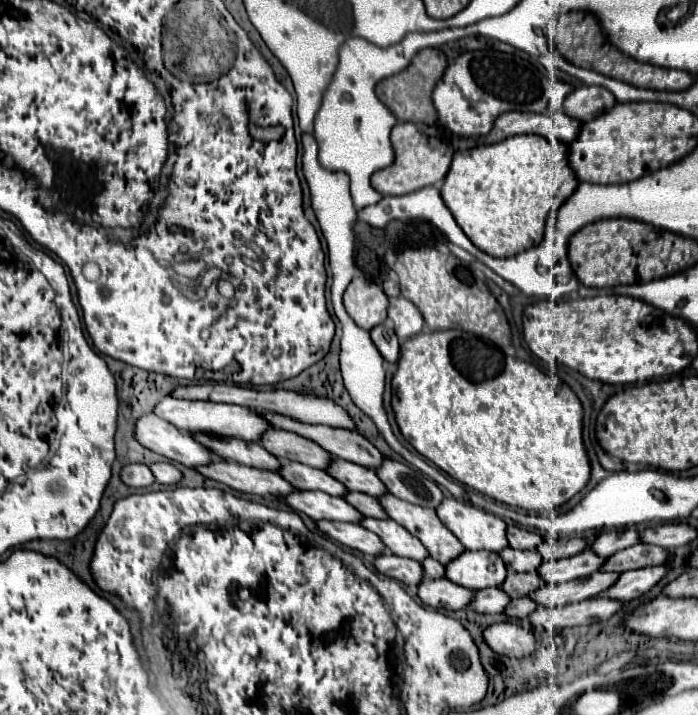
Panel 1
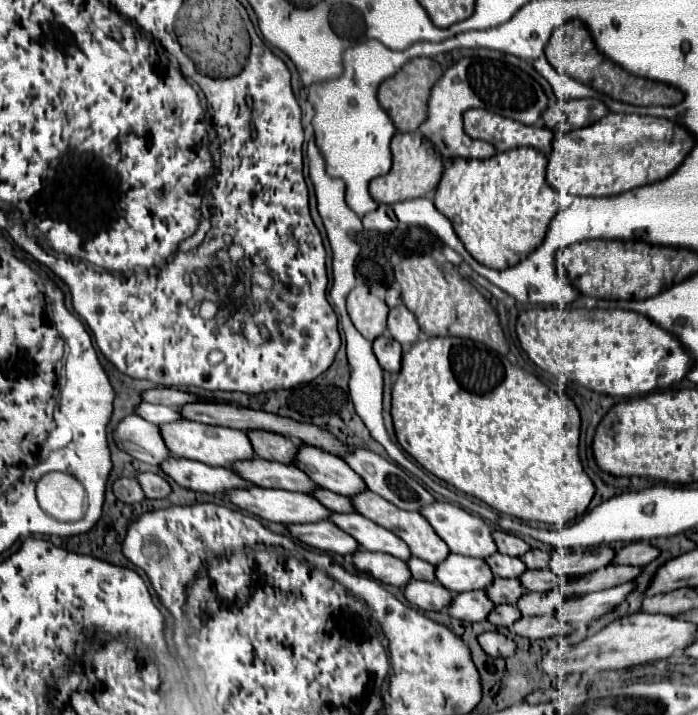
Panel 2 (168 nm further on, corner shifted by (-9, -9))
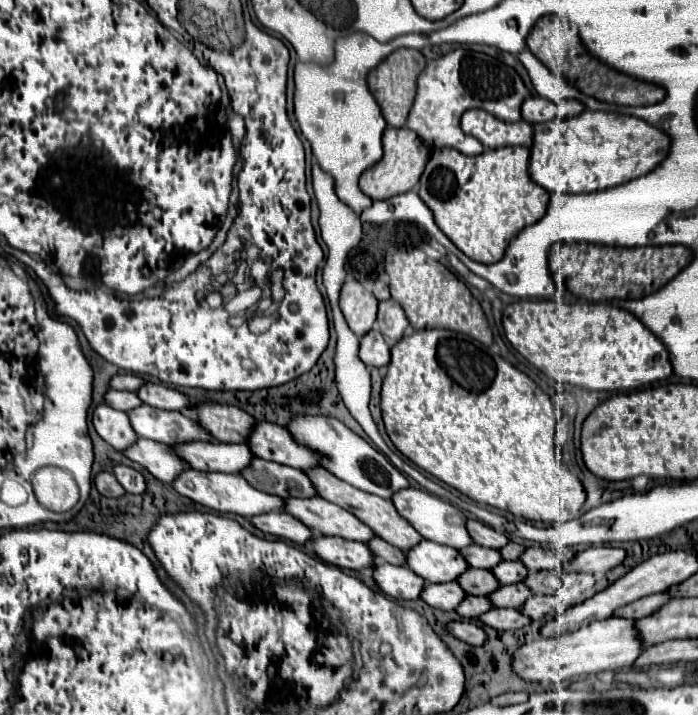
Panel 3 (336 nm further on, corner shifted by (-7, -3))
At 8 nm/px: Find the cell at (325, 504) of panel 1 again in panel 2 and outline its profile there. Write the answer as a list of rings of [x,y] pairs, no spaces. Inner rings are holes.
[[[259,486],[253,488],[235,488],[231,492],[223,492],[223,500],[235,504],[237,508],[255,514],[263,520],[269,522],[281,522],[281,524],[303,524],[303,522],[317,522],[317,520],[327,520],[329,518],[329,510],[321,508],[321,504],[317,504],[317,500],[313,500],[313,496],[309,494],[301,494],[301,492],[289,492],[289,490],[265,490]]]

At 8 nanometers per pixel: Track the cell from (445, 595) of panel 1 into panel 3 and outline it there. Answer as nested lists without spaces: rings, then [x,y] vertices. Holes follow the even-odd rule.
[[[377,564],[373,578],[379,588],[395,600],[417,600],[419,590],[423,590],[425,584],[413,570],[391,564]]]

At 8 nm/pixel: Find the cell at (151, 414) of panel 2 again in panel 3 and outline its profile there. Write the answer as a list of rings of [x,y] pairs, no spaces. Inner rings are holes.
[[[109,390],[105,394],[105,404],[115,408],[115,410],[123,410],[123,412],[131,412],[135,408],[139,408],[143,402],[137,398],[137,394],[133,392],[119,392],[119,390]]]

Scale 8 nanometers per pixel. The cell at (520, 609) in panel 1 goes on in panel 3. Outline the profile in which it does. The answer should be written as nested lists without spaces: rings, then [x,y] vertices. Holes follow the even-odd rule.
[[[469,596],[461,602],[461,606],[457,608],[457,614],[461,614],[463,618],[479,618],[481,614],[485,614],[491,608],[493,608],[491,600],[479,598],[479,596]]]

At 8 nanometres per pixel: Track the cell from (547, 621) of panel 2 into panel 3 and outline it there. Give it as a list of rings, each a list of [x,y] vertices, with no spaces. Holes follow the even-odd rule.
[[[493,608],[493,610],[485,612],[483,616],[479,616],[479,620],[501,632],[519,630],[531,622],[531,618],[527,618],[527,614],[523,614],[521,610],[513,610],[513,608]]]

